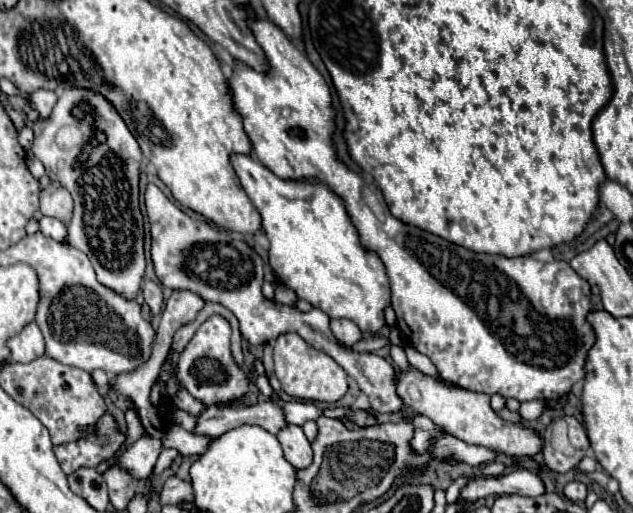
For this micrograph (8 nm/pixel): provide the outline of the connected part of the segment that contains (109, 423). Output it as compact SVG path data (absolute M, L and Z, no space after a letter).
M105 414L99 420L97 428L97 436L55 446L55 458L65 474L71 474L79 468L95 468L101 460L113 456L113 452L123 444L125 436L123 432L119 432L117 422L111 414Z

